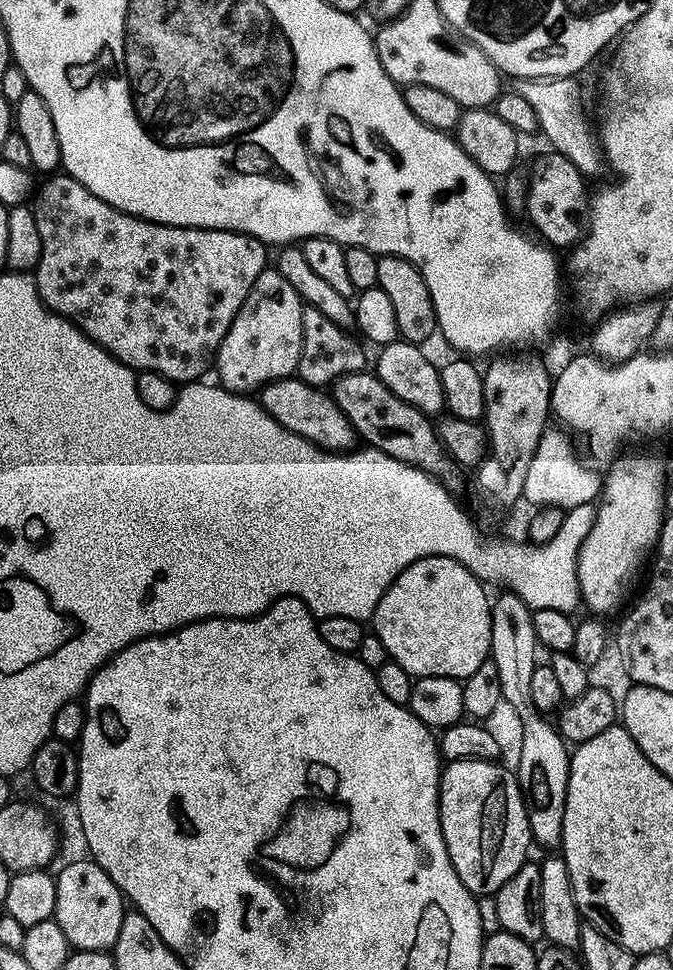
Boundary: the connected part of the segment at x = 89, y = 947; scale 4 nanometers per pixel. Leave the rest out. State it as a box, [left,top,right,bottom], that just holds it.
[52,860,126,952]

